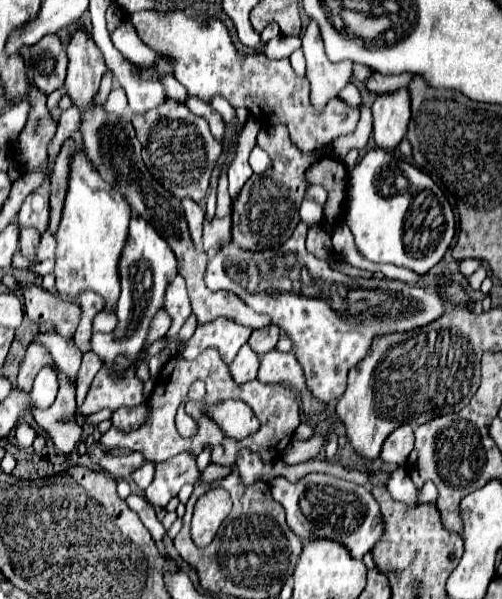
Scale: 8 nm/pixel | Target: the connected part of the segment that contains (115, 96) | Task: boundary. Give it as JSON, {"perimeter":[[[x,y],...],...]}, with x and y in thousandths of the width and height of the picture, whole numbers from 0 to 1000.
{"perimeter":[[[231,142],[231,145],[223,149],[207,172],[207,182],[211,182],[211,189],[227,189],[227,192],[247,192],[247,185],[251,185],[253,177],[255,167],[247,149]]]}

